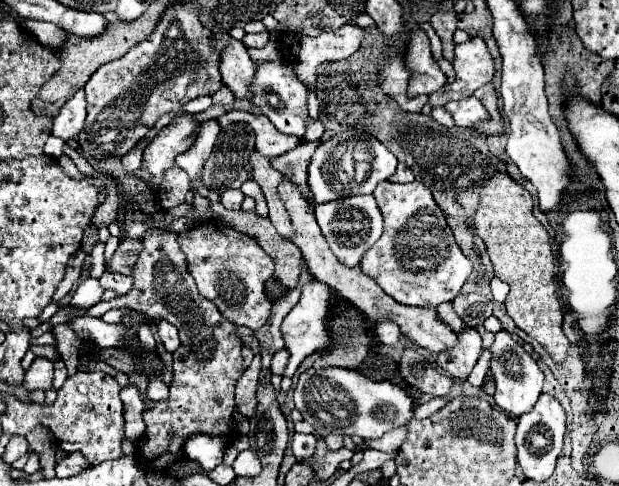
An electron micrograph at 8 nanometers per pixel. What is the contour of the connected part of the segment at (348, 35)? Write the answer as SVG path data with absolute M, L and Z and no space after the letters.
M348 25L338 27L330 33L320 33L318 37L300 37L300 53L294 61L294 71L302 83L316 89L316 69L326 61L346 59L358 51L362 43L362 29Z

